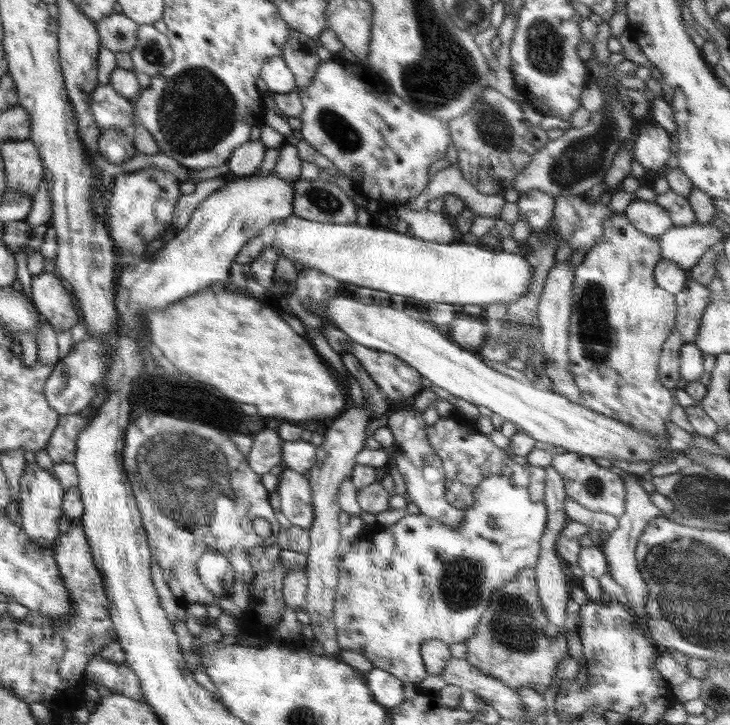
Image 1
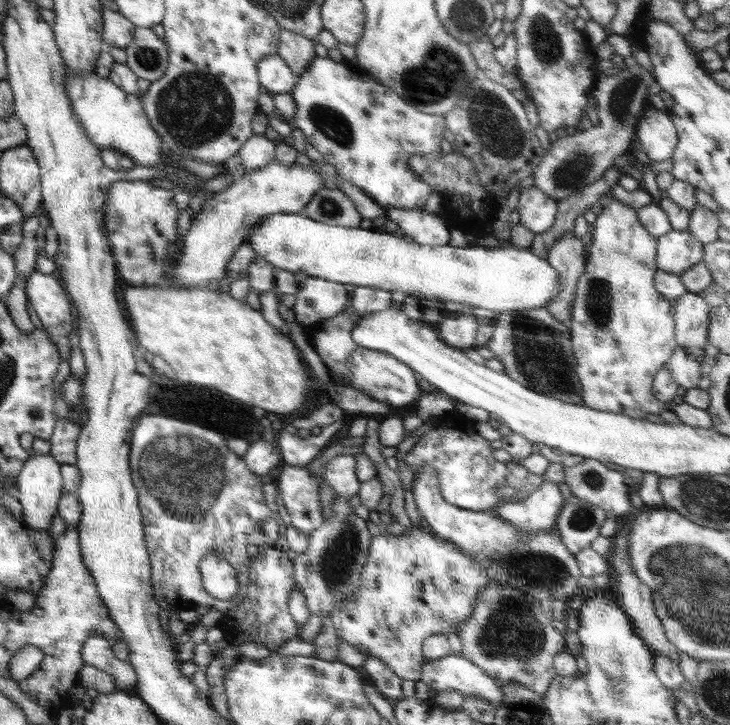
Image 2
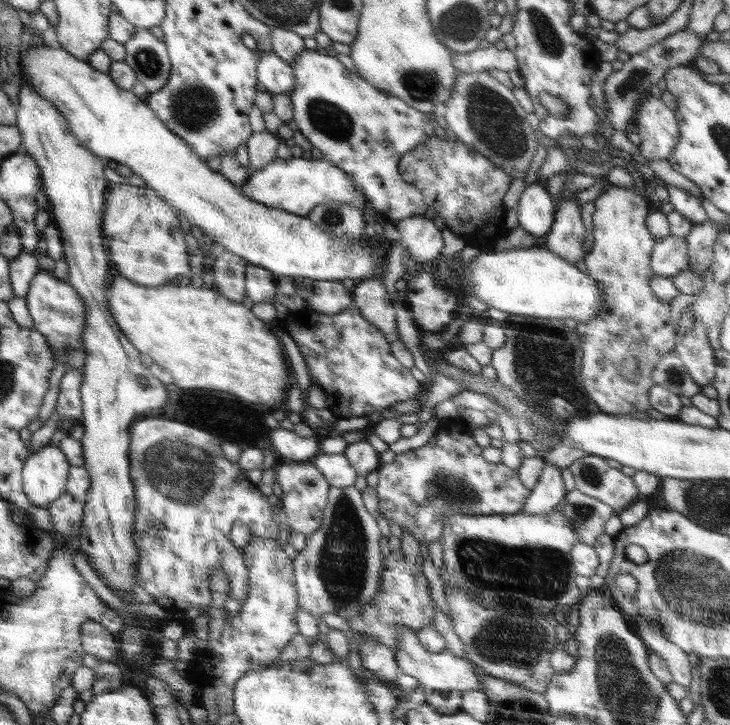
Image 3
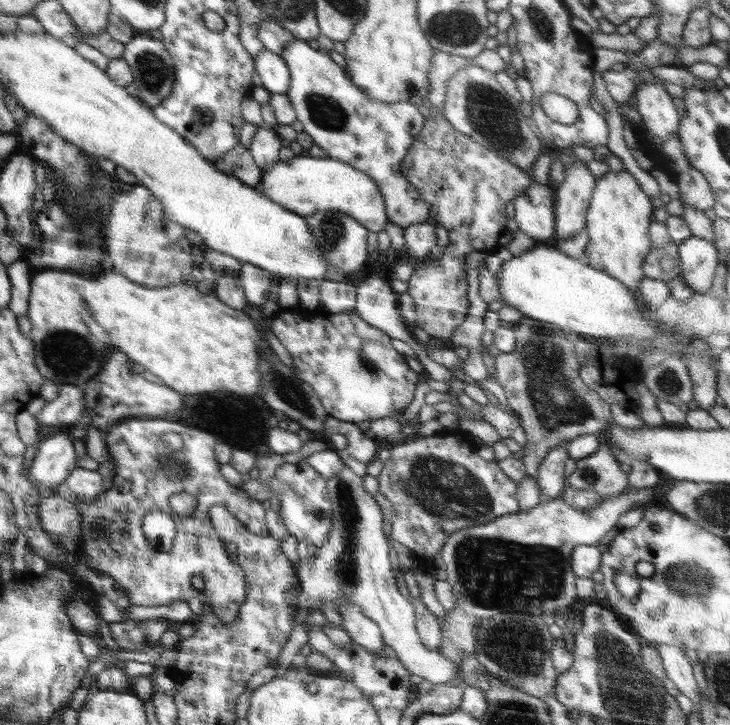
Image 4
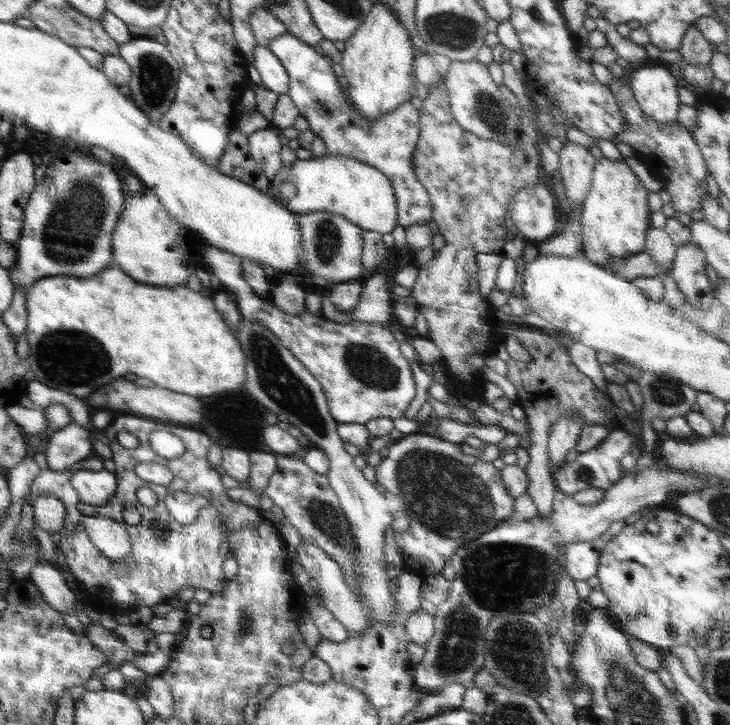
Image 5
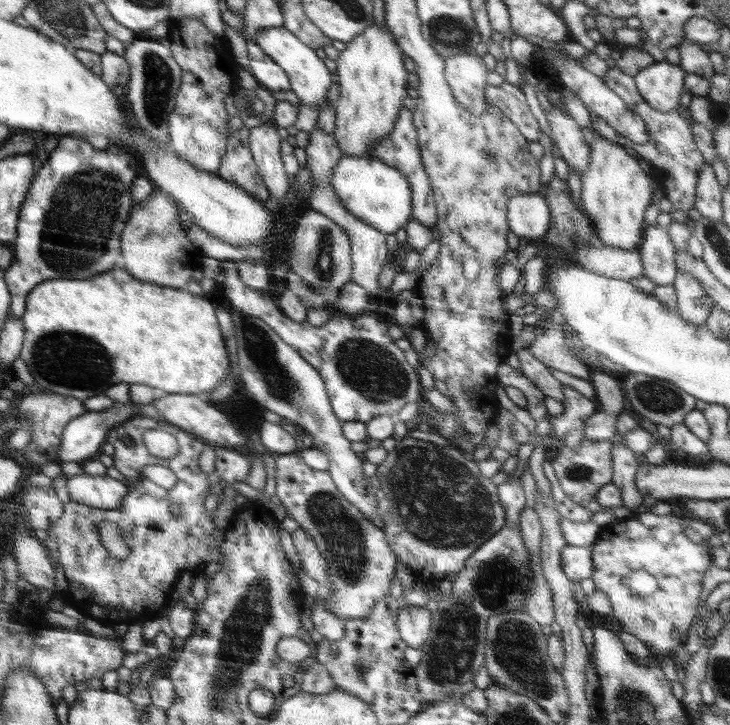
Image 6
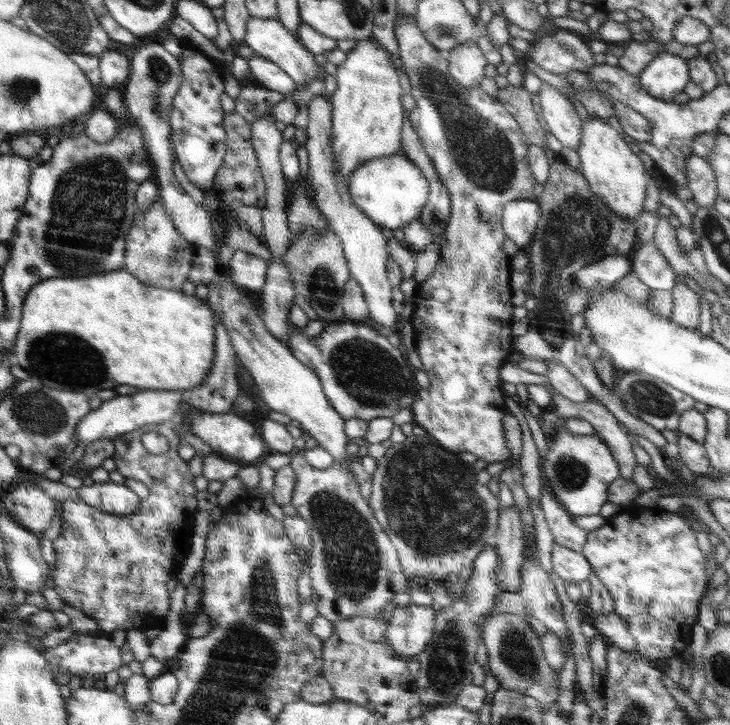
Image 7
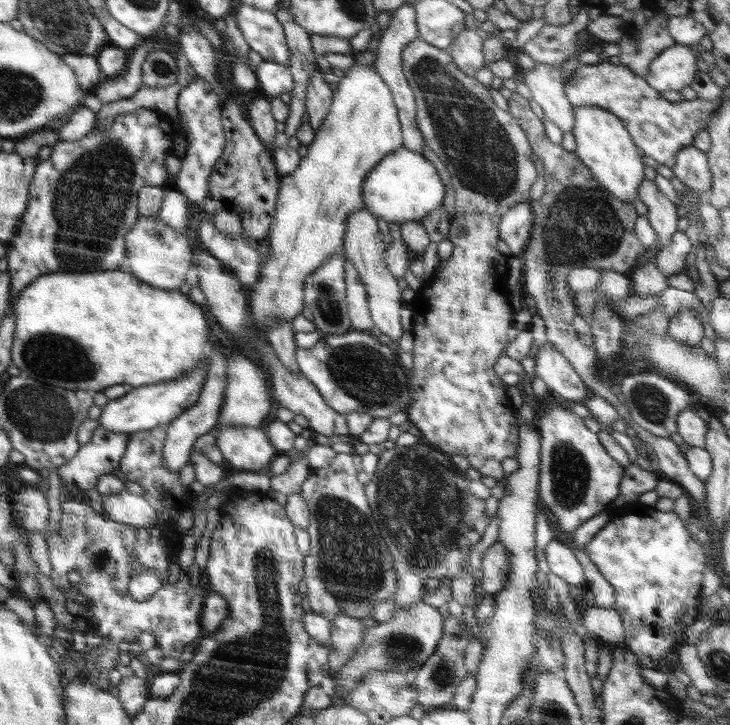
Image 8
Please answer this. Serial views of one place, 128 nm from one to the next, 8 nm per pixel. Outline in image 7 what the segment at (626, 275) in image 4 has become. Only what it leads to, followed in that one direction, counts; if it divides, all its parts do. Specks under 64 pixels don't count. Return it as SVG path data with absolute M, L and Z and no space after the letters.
M588 118L588 122L581 127L582 136L579 148L580 171L586 177L590 189L598 195L608 207L617 215L633 220L644 212L643 203L646 197L646 185L649 182L649 171L643 162L630 150L612 126L600 118Z

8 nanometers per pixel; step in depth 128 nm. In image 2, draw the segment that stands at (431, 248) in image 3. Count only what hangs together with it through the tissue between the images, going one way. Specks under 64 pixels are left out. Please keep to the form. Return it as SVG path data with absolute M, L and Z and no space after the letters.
M385 208L387 218L394 221L406 239L422 246L446 246L450 240L449 224L423 209Z

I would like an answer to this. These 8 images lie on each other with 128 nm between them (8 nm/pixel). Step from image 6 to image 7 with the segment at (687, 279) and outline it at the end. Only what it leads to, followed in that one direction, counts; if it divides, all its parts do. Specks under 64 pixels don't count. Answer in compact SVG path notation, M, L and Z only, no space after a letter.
M680 280L676 282L671 292L674 304L671 320L688 330L697 330L701 314L700 294L688 288Z

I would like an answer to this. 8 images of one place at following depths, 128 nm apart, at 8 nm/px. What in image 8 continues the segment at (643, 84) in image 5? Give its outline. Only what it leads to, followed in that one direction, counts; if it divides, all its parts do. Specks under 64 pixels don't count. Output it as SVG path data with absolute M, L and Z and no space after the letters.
M674 44L672 47L663 50L650 63L649 74L646 74L644 80L658 93L665 91L680 91L688 87L694 81L694 78L699 74L697 52L688 45Z

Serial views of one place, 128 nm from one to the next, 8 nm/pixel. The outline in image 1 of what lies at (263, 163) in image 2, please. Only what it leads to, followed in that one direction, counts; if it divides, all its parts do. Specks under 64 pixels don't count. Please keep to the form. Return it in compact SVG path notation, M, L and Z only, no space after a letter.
M260 140L242 144L232 152L231 158L226 162L228 175L233 179L254 175L260 168L266 151L267 147Z

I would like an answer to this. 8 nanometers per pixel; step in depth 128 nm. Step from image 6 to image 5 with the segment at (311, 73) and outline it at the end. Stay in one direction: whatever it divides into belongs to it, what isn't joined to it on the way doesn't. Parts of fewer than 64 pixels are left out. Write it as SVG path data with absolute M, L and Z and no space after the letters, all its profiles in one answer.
M287 32L272 39L267 47L288 71L287 96L299 109L300 115L308 120L309 130L321 137L327 155L354 158L384 173L394 187L399 226L406 229L413 225L430 224L433 221L431 198L416 178L413 167L413 154L419 142L419 110L409 101L379 120L364 119L355 112L336 80L333 67L325 55L316 52L315 46Z

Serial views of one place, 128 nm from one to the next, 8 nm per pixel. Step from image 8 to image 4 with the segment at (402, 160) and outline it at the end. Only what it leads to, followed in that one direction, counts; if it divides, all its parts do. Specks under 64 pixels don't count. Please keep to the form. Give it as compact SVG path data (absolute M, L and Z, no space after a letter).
M299 155L289 162L281 161L276 167L268 168L263 172L262 182L256 188L276 204L300 217L322 210L336 211L347 215L369 232L376 234L385 230L389 223L386 207L384 207L384 197L376 181L364 171L334 158L312 158Z

